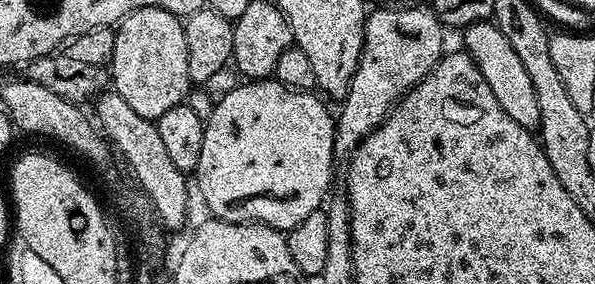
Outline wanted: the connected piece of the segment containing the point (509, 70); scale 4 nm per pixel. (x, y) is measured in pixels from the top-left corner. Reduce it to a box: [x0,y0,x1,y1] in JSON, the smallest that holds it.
[464,21,540,129]

